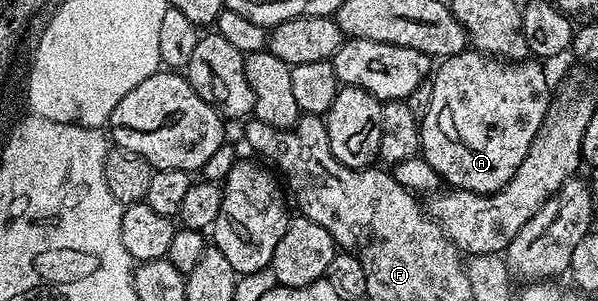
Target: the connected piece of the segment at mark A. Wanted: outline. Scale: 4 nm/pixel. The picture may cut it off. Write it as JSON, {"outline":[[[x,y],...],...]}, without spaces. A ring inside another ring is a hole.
{"outline":[[[478,50],[446,57],[440,64],[443,65],[434,69],[427,113],[422,113],[419,126],[422,158],[437,170],[440,181],[451,188],[463,188],[467,192],[501,190],[509,178],[517,174],[517,166],[525,162],[529,146],[533,146],[533,138],[537,138],[537,130],[541,130],[541,122],[545,122],[553,88],[547,85],[544,65],[535,58],[512,62]]]}

